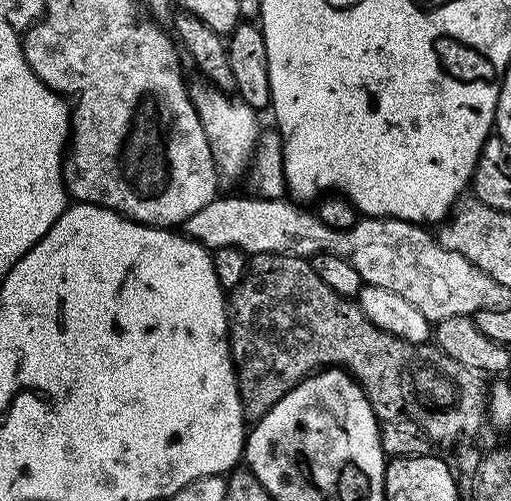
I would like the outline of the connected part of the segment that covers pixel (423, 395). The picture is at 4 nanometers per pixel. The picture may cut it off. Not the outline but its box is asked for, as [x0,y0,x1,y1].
[229,254,489,447]

